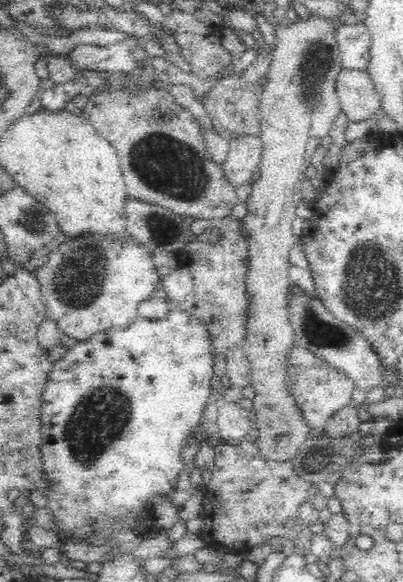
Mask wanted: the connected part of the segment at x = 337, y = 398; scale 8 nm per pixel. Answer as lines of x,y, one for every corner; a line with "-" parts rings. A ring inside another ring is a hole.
295,345
288,358
289,387
308,423
319,433
337,411
353,403
352,393
357,386
346,372
305,347

